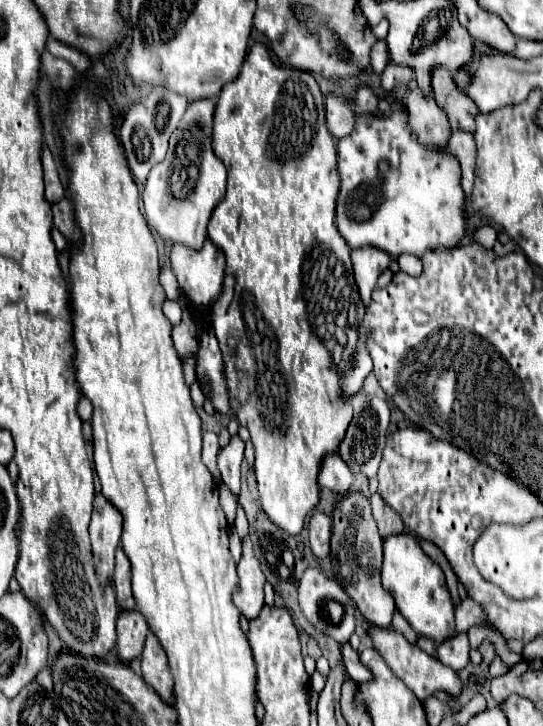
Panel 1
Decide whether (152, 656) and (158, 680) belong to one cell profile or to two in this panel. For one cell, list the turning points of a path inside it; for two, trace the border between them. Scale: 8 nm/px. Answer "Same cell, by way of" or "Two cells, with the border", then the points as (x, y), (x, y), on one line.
Same cell, by way of (151, 670)

